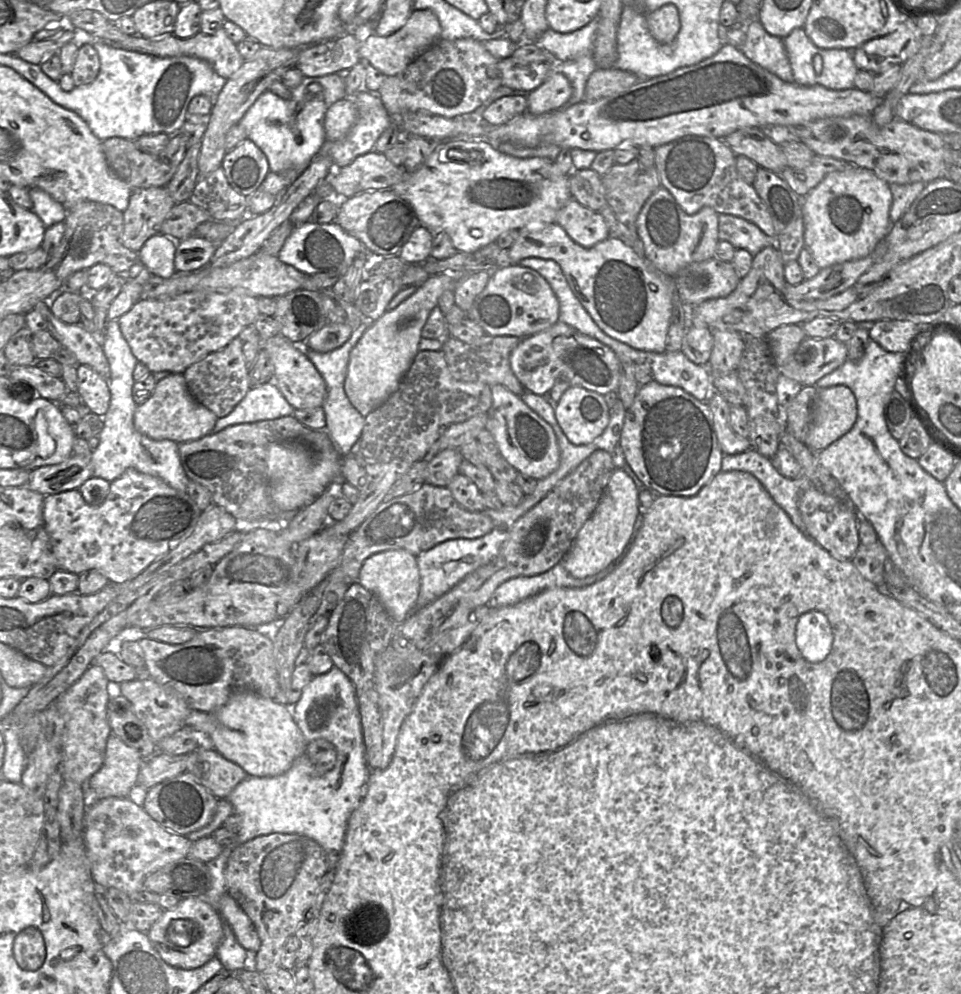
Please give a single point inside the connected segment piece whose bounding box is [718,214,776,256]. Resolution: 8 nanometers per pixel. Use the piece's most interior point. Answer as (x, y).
(741, 234)

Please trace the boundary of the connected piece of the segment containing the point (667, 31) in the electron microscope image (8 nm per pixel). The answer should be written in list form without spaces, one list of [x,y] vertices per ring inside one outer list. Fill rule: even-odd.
[[[666,4],[647,16],[648,29],[660,43],[669,44],[680,30],[679,12],[675,5]]]

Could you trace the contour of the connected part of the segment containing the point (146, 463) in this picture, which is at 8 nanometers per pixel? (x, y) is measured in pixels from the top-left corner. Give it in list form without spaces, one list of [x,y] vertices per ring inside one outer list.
[[[117,319],[105,324],[102,333],[99,334],[99,344],[110,368],[108,379],[110,402],[107,412],[102,417],[103,428],[98,436],[99,444],[90,455],[92,477],[99,477],[111,483],[127,469],[133,468],[141,473],[160,478],[178,491],[186,492],[189,478],[181,465],[178,444],[171,440],[150,439],[134,427],[137,405],[132,397],[135,383],[133,370],[138,360],[123,337]]]

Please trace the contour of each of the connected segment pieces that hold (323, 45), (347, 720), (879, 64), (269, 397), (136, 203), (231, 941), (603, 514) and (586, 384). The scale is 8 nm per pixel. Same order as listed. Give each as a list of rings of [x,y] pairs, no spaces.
[[[345,32],[339,37],[304,48],[294,67],[305,77],[318,77],[350,69],[361,58],[360,35]]]
[[[333,666],[326,673],[313,676],[291,710],[307,742],[322,738],[335,746],[336,764],[325,774],[318,774],[310,759],[303,754],[281,775],[248,775],[226,798],[232,804],[234,813],[242,819],[238,839],[232,847],[272,833],[300,834],[321,845],[331,870],[337,867],[340,860],[348,820],[362,800],[370,774],[365,758],[356,688],[338,667]]]
[[[903,16],[897,28],[885,36],[873,38],[852,51],[858,70],[879,73],[892,65],[902,65],[921,48],[922,35],[915,20]]]
[[[267,382],[251,387],[230,414],[218,418],[212,433],[237,424],[290,416],[294,414],[294,411],[294,407],[288,403],[276,384]]]
[[[166,187],[133,190],[128,206],[122,212],[121,244],[137,253],[149,237],[159,233],[162,222],[175,204]]]
[[[219,914],[222,927],[223,937],[216,950],[216,956],[228,973],[238,973],[249,967],[250,955],[256,952],[249,952],[243,948],[237,941],[227,920]]]
[[[616,469],[591,517],[577,533],[570,549],[561,560],[564,569],[576,579],[599,573],[620,560],[626,553],[638,511],[637,489],[624,469]]]
[[[560,321],[544,331],[523,338],[511,352],[510,366],[525,391],[541,396],[548,395],[557,380],[602,396],[617,391],[620,381],[620,359],[615,352]]]

